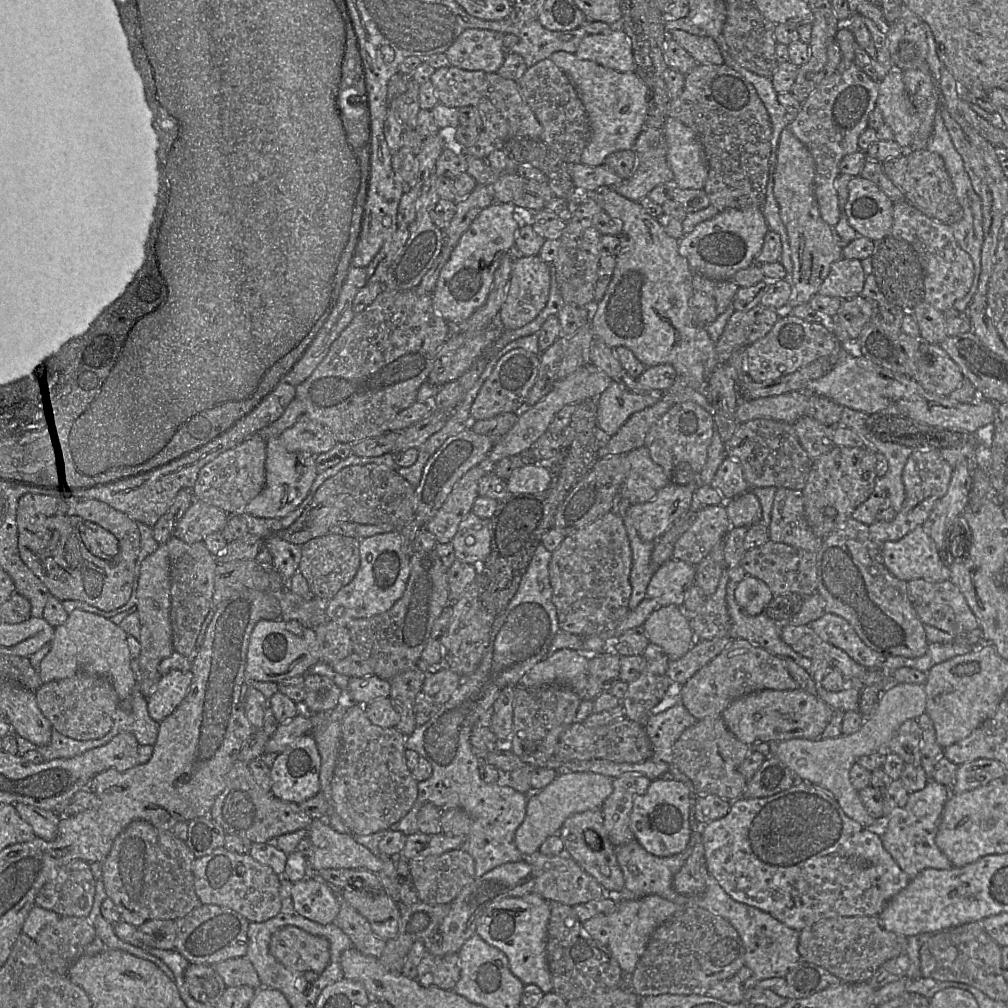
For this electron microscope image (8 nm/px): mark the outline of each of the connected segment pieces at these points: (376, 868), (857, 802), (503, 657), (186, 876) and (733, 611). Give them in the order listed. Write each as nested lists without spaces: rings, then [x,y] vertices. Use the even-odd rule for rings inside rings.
[[[315,818],[308,827],[309,867],[314,874],[321,869],[360,869],[378,873],[383,869],[383,857],[359,844],[351,833],[333,829],[325,818]]]
[[[898,683],[882,692],[874,712],[865,718],[861,728],[854,734],[836,738],[790,739],[777,742],[775,758],[784,763],[799,780],[830,792],[849,818],[866,828],[880,831],[880,822],[868,813],[858,790],[851,783],[850,770],[861,756],[888,753],[888,744],[899,727],[904,722],[925,714],[926,702],[923,685]]]
[[[541,543],[537,546],[528,567],[521,575],[519,587],[508,603],[507,607],[495,619],[490,641],[479,667],[469,676],[463,676],[459,687],[451,695],[450,699],[443,703],[435,712],[431,712],[431,718],[408,735],[405,740],[407,749],[414,750],[420,756],[426,758],[432,766],[432,774],[418,783],[418,796],[410,811],[397,823],[391,826],[391,830],[398,830],[406,835],[419,832],[417,815],[420,809],[427,803],[433,803],[443,810],[460,808],[472,819],[473,824],[470,833],[462,847],[469,853],[475,862],[476,877],[482,876],[488,871],[509,862],[519,862],[526,857],[518,850],[515,844],[515,833],[521,825],[526,814],[528,796],[511,786],[500,786],[497,783],[486,783],[479,774],[480,761],[473,752],[471,733],[473,726],[481,716],[491,714],[493,704],[499,693],[505,687],[516,687],[520,679],[530,671],[537,663],[545,660],[550,655],[549,648],[561,630],[558,621],[556,607],[553,603],[553,590],[550,583],[549,564],[552,552]]]
[[[142,820],[130,823],[115,839],[108,856],[102,862],[104,889],[107,898],[116,906],[121,922],[138,928],[143,923],[155,919],[175,921],[202,906],[194,888],[192,864],[195,858],[185,841],[170,831],[158,829]]]
[[[737,566],[728,569],[727,574],[729,582],[726,599],[729,615],[732,619],[728,637],[732,640],[747,640],[777,657],[789,657],[809,672],[813,660],[801,656],[782,640],[781,624],[773,621],[765,613],[754,616],[748,615],[737,604],[734,589],[739,582],[748,576],[745,570]]]

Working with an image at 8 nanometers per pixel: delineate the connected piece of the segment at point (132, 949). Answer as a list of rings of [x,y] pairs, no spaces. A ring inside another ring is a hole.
[[[93,904],[93,907],[91,909],[91,912],[87,916],[87,919],[94,926],[96,930],[97,938],[99,938],[107,948],[120,949],[136,957],[152,962],[161,971],[163,971],[171,980],[175,982],[175,977],[173,972],[160,959],[158,959],[157,957],[151,955],[150,953],[146,952],[145,950],[137,946],[122,941],[116,935],[113,924],[107,921],[102,916],[100,904]]]

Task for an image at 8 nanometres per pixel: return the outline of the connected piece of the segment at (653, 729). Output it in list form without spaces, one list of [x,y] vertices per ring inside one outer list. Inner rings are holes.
[[[680,703],[665,711],[651,713],[644,723],[644,728],[652,744],[651,759],[671,765],[675,743],[687,729],[697,722],[699,721]]]

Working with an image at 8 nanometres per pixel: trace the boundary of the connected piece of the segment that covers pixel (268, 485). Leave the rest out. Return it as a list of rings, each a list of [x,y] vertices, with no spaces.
[[[279,437],[266,441],[265,486],[245,508],[245,514],[258,518],[282,519],[293,512],[308,496],[311,486],[319,472],[315,456],[289,451]]]

